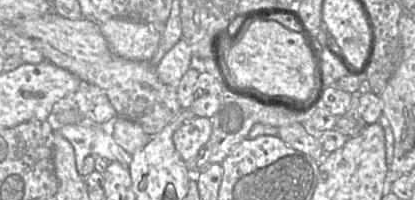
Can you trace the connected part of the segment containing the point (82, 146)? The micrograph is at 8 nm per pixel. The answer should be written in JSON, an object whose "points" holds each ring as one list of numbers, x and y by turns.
{"points":[[88,118,78,124,57,126,57,131,74,148,76,168,82,176,84,159,87,156,100,156,108,162,119,162,129,168,130,157,114,140,112,123,101,125]]}

